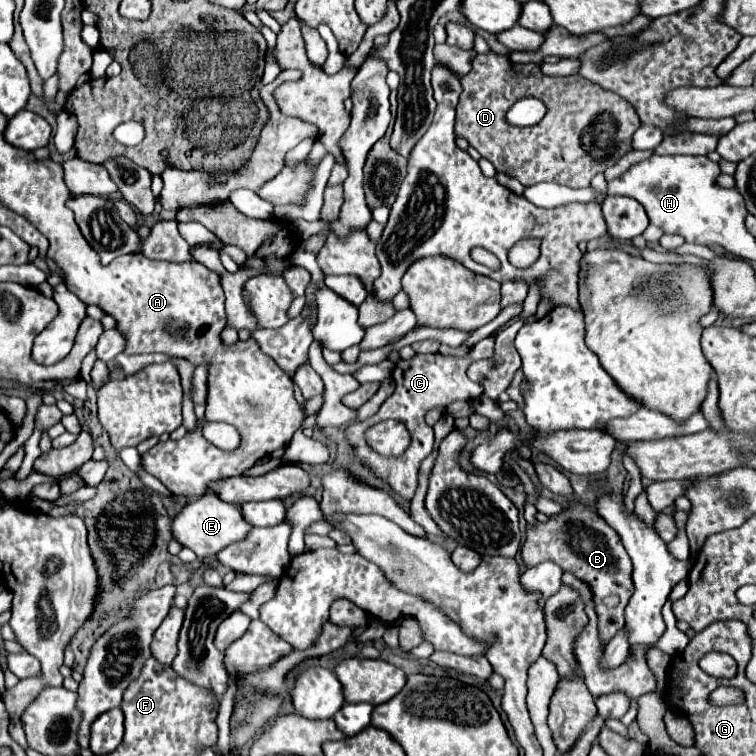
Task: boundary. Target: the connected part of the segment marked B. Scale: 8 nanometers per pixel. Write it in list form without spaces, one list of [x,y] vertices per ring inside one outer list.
[[[578,503],[562,511],[558,517],[550,517],[546,523],[536,523],[534,529],[528,529],[520,555],[526,567],[534,567],[542,561],[554,561],[564,571],[572,571],[590,585],[604,643],[624,627],[624,607],[632,597],[632,561],[620,543],[618,533],[592,509]]]

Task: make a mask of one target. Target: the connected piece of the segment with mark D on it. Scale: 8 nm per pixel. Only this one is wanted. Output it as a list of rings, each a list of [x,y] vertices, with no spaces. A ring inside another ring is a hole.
[[[488,51],[476,55],[472,61],[472,71],[462,79],[462,95],[456,107],[456,135],[464,137],[484,159],[488,159],[498,173],[518,179],[524,187],[536,185],[540,181],[556,181],[572,189],[590,187],[590,181],[596,173],[602,173],[606,167],[614,165],[622,155],[632,151],[632,133],[640,127],[636,109],[624,101],[618,93],[602,89],[600,85],[580,77],[550,77],[540,73],[540,65],[530,63],[510,63],[506,55]],[[538,97],[546,103],[548,113],[544,119],[532,127],[516,127],[506,121],[508,109],[524,99]]]

